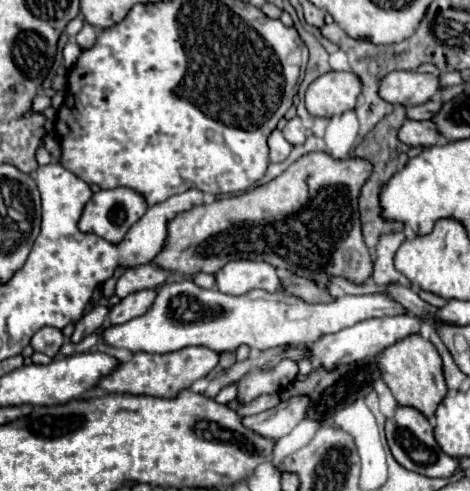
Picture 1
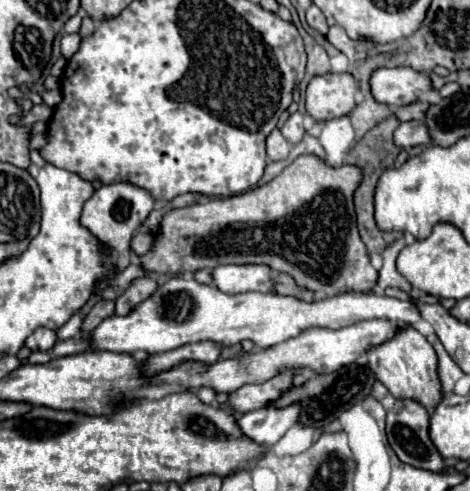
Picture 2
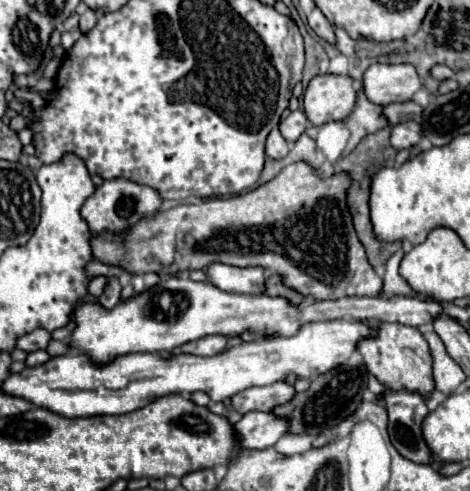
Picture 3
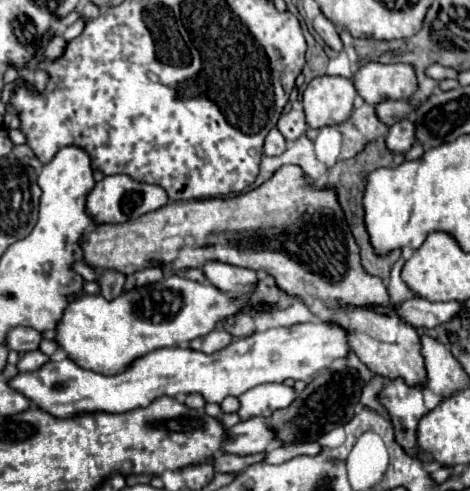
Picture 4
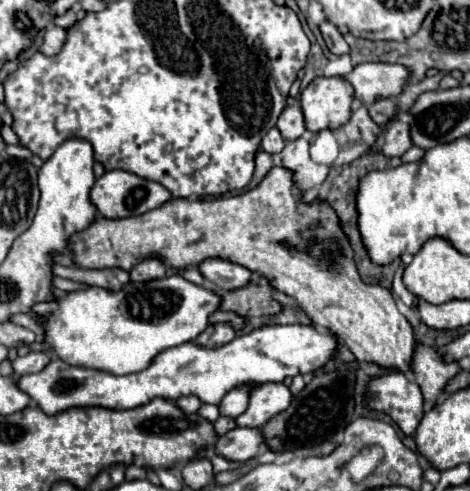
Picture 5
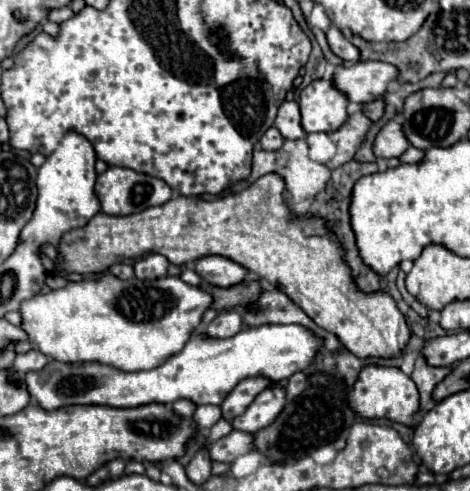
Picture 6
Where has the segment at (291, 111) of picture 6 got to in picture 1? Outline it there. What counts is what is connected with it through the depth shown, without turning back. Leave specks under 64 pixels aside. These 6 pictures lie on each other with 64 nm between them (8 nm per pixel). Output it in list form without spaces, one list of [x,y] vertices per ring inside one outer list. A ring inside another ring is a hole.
[[[298,116],[292,118],[292,120],[288,120],[288,124],[286,124],[286,128],[284,128],[284,138],[286,138],[290,144],[294,144],[294,146],[304,144],[304,140],[306,140],[306,128],[302,126],[302,120],[300,120]]]

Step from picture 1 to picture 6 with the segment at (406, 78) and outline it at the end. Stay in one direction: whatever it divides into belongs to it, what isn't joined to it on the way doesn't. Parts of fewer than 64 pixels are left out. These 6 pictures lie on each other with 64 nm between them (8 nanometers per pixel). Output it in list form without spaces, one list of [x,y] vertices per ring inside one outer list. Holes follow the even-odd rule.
[[[356,62],[352,68],[338,68],[334,84],[350,102],[368,104],[386,94],[388,84],[398,78],[398,68],[386,62]]]

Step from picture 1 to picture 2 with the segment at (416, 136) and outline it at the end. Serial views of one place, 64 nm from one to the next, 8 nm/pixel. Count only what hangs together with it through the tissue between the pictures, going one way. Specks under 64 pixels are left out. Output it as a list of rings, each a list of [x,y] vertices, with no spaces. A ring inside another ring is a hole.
[[[402,122],[394,132],[394,142],[402,148],[412,148],[416,144],[430,144],[430,132],[422,122]]]

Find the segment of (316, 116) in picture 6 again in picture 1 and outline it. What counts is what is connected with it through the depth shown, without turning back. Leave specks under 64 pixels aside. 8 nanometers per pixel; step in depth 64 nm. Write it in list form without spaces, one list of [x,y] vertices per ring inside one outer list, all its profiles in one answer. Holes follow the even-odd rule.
[[[328,72],[316,78],[306,90],[306,110],[312,116],[336,116],[356,106],[360,78],[354,72]]]

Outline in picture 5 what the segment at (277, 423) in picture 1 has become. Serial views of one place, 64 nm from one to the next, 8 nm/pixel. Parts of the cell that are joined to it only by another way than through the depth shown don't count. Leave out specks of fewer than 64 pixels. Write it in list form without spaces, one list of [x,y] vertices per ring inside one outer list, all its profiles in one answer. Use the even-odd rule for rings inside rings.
[[[236,426],[234,430],[226,432],[218,438],[216,450],[228,460],[234,462],[246,462],[258,454],[258,450],[264,446],[264,436],[260,428],[248,428],[248,426]]]

